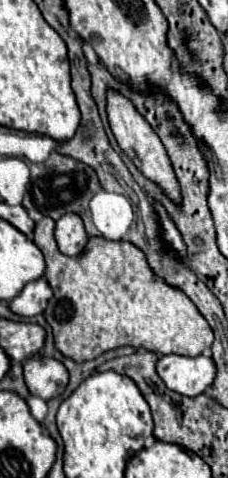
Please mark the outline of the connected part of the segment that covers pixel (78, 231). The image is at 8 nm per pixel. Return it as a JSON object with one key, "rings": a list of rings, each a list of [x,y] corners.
{"rings":[[[66,214],[56,222],[56,244],[62,254],[66,256],[76,256],[82,252],[82,248],[88,242],[84,224],[78,214]]]}

